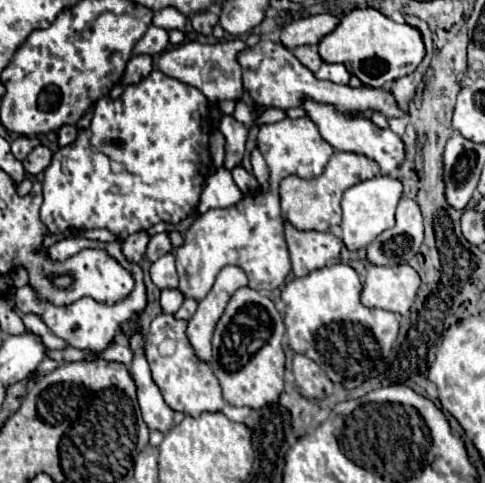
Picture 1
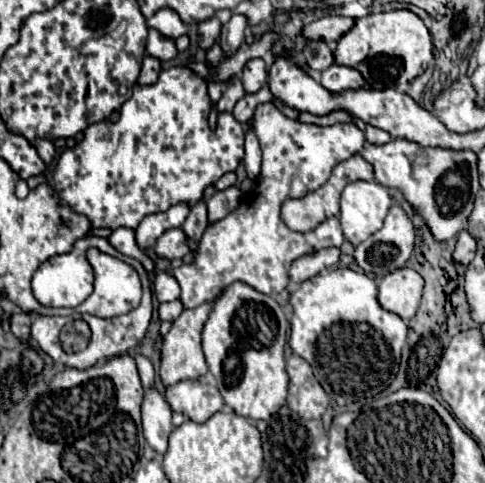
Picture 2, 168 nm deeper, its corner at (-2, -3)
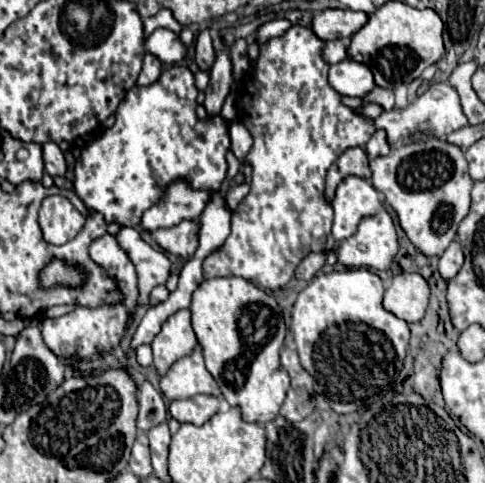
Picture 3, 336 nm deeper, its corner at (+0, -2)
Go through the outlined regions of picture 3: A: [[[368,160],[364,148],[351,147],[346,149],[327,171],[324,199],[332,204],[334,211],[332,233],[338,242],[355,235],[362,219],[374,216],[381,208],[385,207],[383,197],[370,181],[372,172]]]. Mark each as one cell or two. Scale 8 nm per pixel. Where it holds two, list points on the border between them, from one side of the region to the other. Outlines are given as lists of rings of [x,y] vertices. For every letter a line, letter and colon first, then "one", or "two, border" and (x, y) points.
A: two, border (369, 180), (355, 174), (350, 174), (336, 187), (332, 203)

